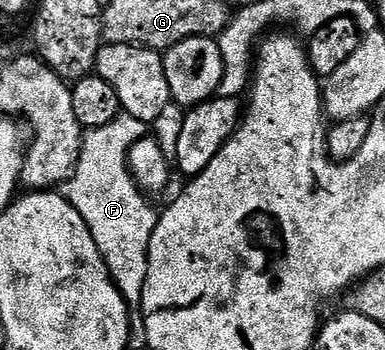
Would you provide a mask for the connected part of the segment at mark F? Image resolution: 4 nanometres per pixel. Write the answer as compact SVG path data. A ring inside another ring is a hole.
M120 114L109 126L90 129L83 137L75 172L65 185L67 200L89 226L112 280L131 306L143 302L149 242L160 217L157 208L155 212L154 206L147 204L148 197L135 184L128 168L130 148L148 132L148 124L126 114Z

